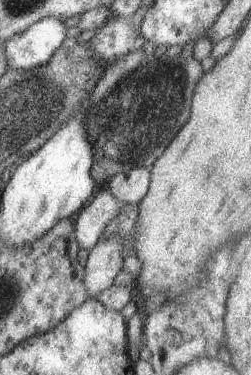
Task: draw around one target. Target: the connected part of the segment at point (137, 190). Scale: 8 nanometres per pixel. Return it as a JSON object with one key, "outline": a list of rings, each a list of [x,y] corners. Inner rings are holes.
{"outline":[[[132,168],[115,174],[106,182],[105,187],[120,203],[138,206],[148,192],[150,180],[151,169]]]}

